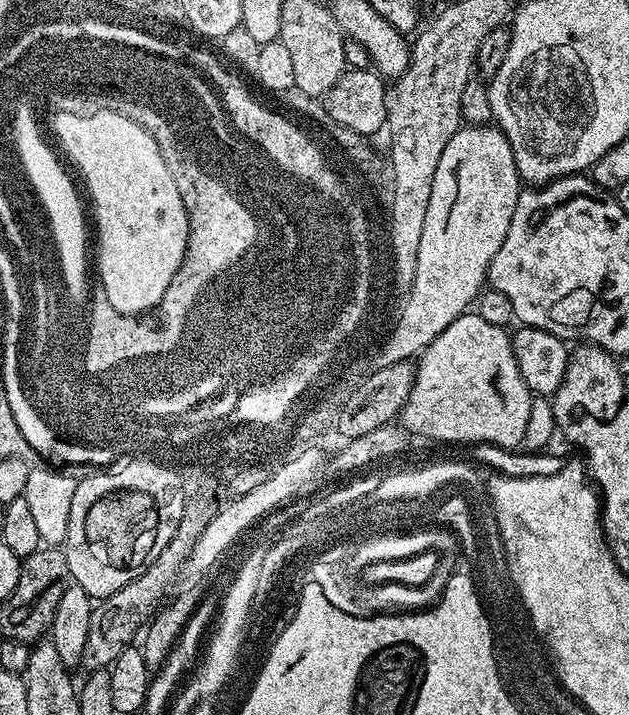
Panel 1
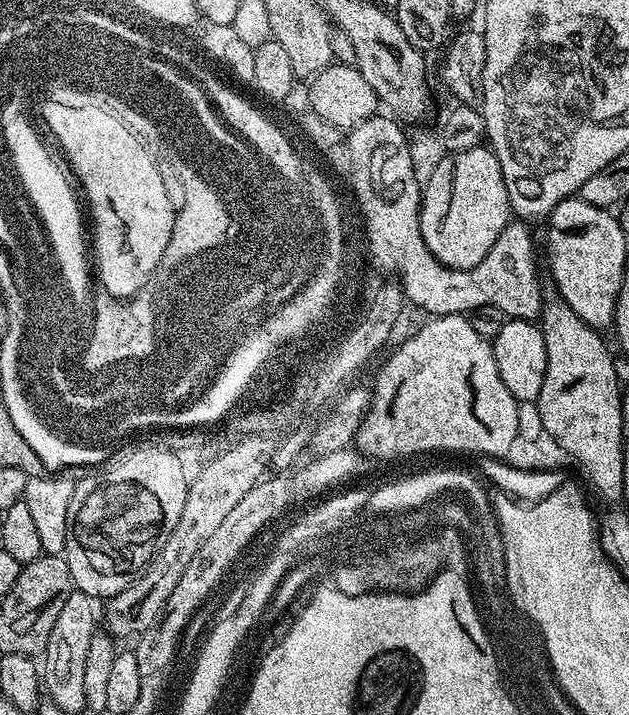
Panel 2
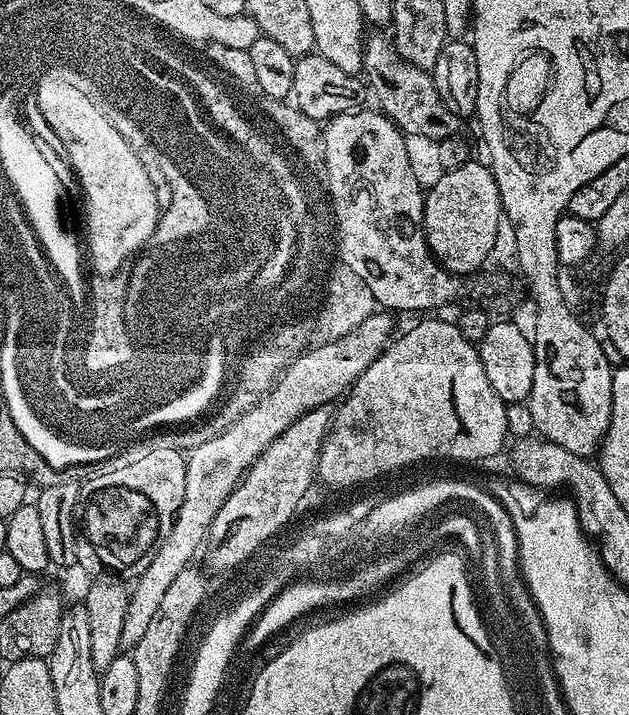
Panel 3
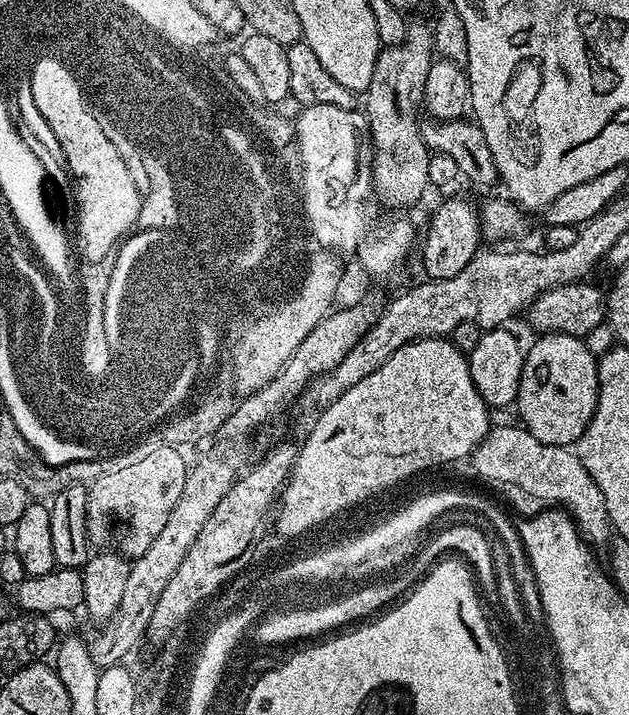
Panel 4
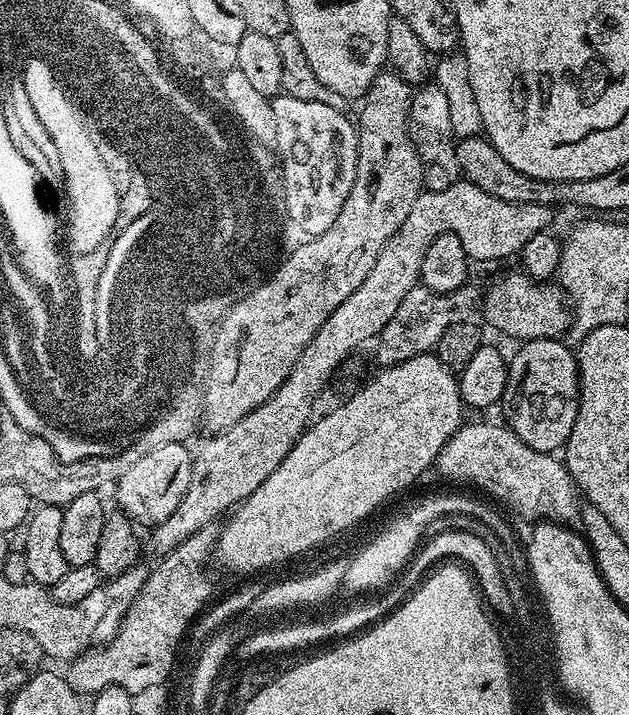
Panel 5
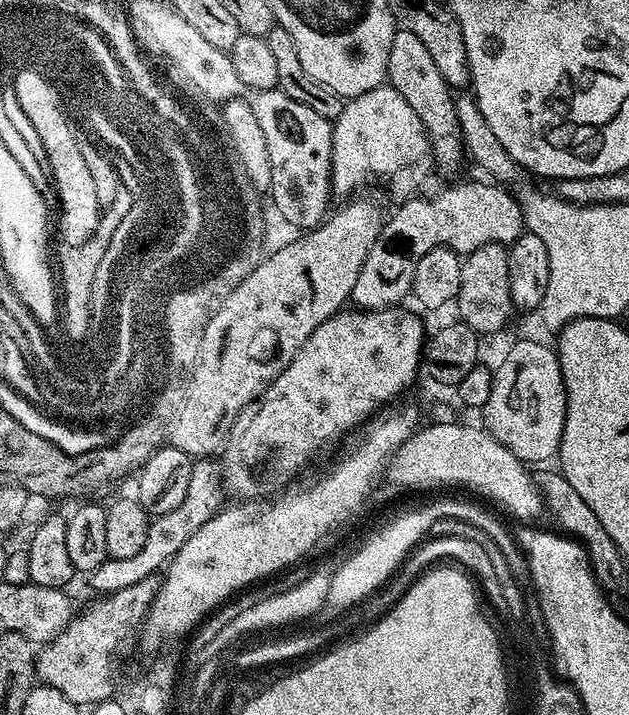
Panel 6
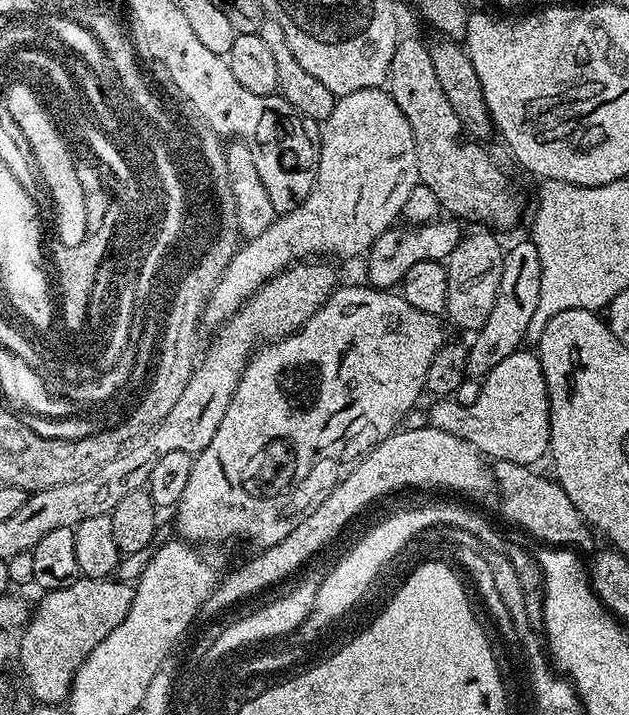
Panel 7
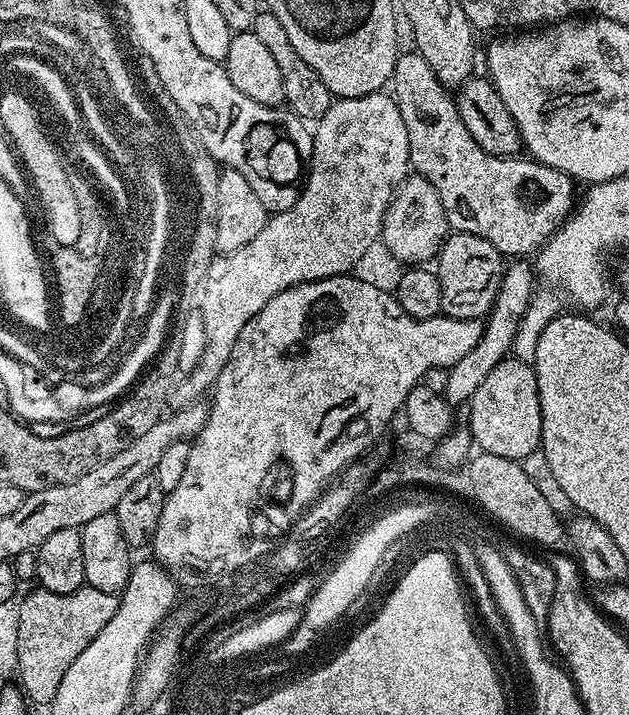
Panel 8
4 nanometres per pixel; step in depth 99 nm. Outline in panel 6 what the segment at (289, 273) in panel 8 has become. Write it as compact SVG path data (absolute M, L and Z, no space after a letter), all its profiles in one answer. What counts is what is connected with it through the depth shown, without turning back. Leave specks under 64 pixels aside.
M381 86L361 96L351 97L341 107L332 126L332 192L351 197L363 184L381 180L399 198L417 191L418 171L433 167L432 141L422 126L422 118L391 86Z

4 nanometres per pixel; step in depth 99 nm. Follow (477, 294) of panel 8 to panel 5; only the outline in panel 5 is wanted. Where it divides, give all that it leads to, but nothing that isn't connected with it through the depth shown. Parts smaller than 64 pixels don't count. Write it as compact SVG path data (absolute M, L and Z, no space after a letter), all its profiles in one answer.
M523 271L504 272L492 285L482 292L482 308L484 304L483 323L489 324L492 328L497 328L504 336L509 336L515 342L526 340L554 340L563 337L567 333L570 323L570 308L566 303L566 297L556 282L534 282L532 277Z

